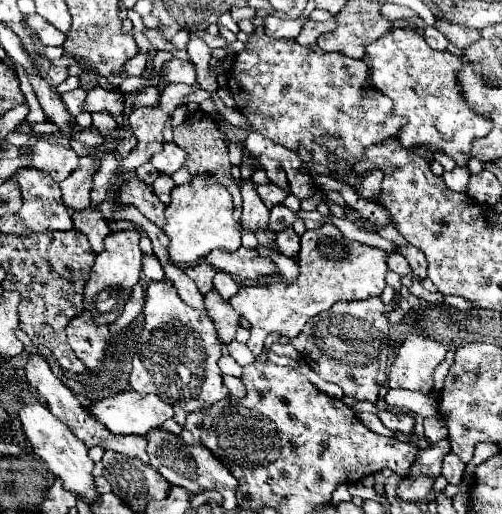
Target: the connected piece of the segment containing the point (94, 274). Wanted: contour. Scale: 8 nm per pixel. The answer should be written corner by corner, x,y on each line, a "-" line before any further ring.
138,230
114,232
105,238
104,252
96,256
96,262
84,286
84,308
90,314
94,314
96,324
112,324
114,320
118,320
126,300
130,298
132,286
138,284
140,268
142,268
142,252
138,242
140,242

